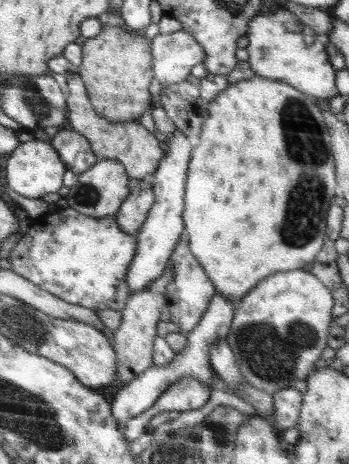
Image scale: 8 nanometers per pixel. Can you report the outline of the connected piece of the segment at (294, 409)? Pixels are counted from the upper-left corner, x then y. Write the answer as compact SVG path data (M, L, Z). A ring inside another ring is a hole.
M286 387L273 394L274 419L273 427L278 433L282 433L288 428L297 426L300 418L300 409L303 403L303 393L296 387Z

